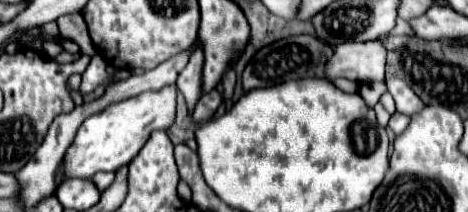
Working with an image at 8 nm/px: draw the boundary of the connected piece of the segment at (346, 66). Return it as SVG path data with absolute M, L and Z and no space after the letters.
M346 41L334 49L334 55L326 63L328 77L346 77L352 81L384 81L386 45L376 41Z

